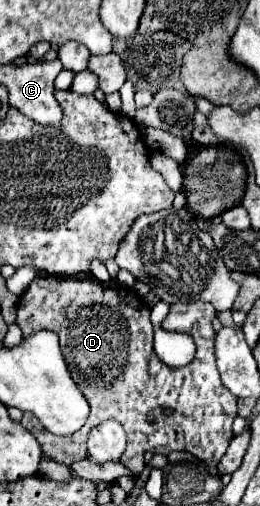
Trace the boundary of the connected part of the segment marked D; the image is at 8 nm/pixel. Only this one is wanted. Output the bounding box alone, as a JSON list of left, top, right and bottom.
[17,275,237,473]

